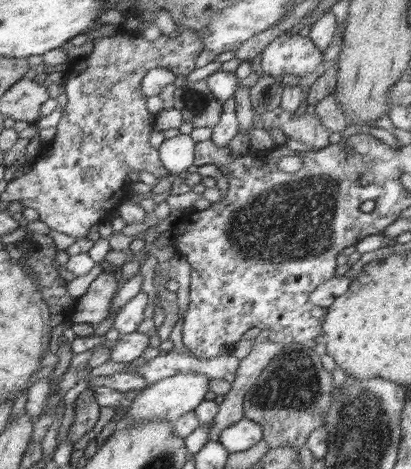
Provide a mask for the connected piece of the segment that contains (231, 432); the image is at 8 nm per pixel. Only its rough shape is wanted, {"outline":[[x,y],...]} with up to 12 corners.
{"outline":[[244,417],[218,440],[230,453],[264,439],[259,424]]}

